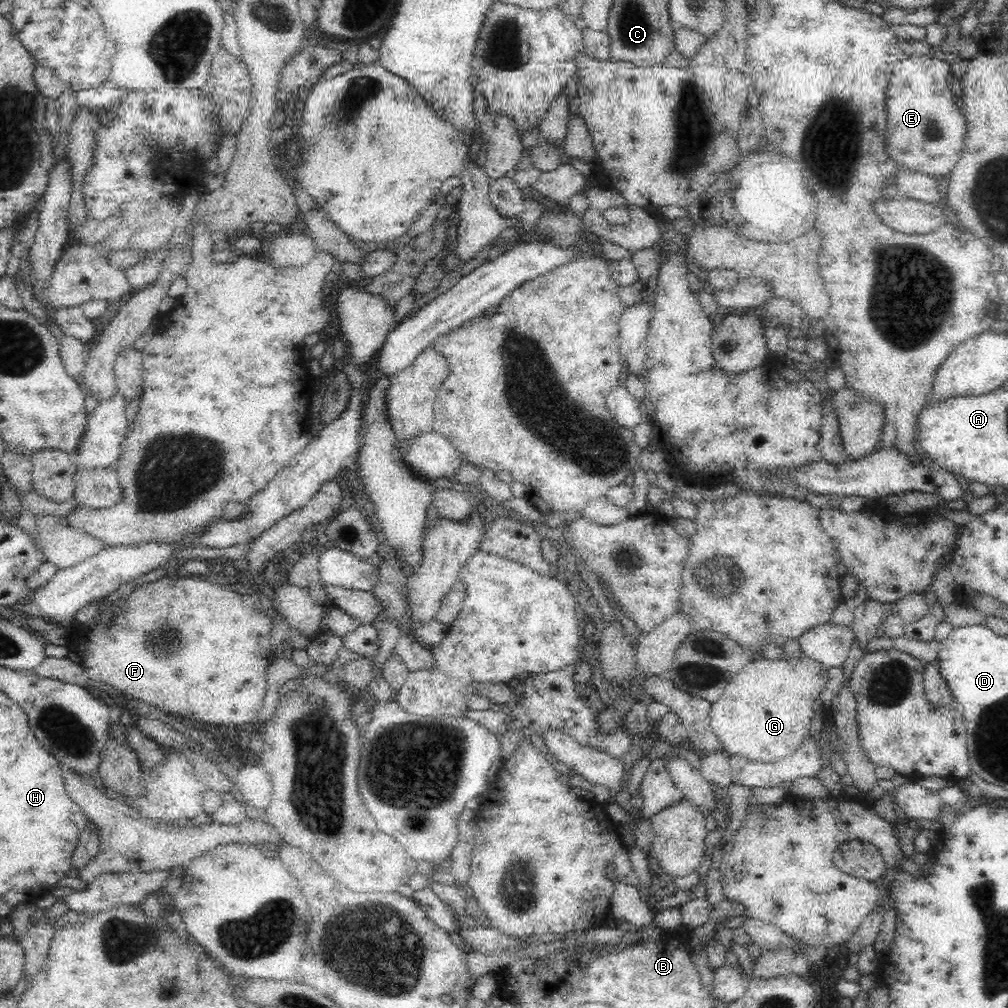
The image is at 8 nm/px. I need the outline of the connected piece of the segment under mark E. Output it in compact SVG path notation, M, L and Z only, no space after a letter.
M912 56L912 59L906 59L904 61L900 61L895 65L892 64L893 76L891 77L891 82L889 88L886 93L888 93L888 100L886 100L886 107L888 107L888 146L887 153L898 163L898 166L910 168L919 173L924 173L926 175L930 175L937 180L942 180L944 177L948 177L948 175L952 172L952 169L956 166L956 163L960 160L960 157L963 153L965 138L967 135L966 121L962 118L963 114L961 110L954 104L954 96L948 90L948 82L951 82L951 71L950 71L951 62L940 61L940 59L934 57L915 57Z

